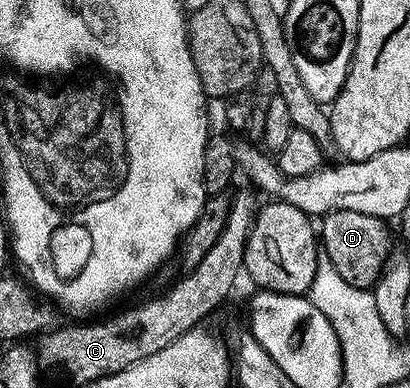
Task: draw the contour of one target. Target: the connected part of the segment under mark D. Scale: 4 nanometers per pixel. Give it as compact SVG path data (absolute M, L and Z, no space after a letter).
M343 210L324 218L325 226L320 226L319 237L323 242L324 256L329 258L335 270L349 284L356 288L372 290L381 278L390 258L389 229L384 220Z

